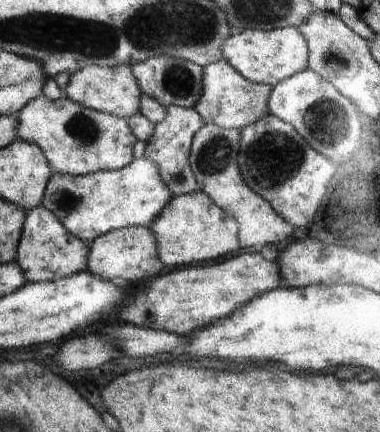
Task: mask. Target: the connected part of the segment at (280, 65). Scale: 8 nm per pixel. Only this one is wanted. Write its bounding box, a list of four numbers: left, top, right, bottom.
[223,26,309,86]

